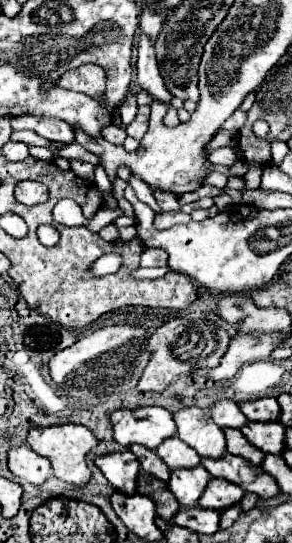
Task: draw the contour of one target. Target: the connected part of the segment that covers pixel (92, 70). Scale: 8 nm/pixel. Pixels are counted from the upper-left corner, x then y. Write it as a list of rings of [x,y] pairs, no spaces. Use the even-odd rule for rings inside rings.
[[[84,64],[74,70],[64,72],[56,80],[56,86],[64,88],[64,90],[78,90],[78,92],[98,98],[98,94],[102,94],[102,90],[106,90],[106,74],[96,64]]]

